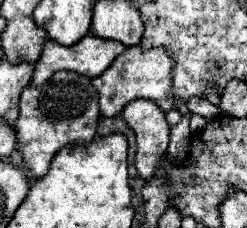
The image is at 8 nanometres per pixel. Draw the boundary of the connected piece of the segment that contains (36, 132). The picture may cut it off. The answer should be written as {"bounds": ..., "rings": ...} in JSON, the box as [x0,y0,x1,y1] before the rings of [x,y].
{"bounds":[16,70,100,178],"rings":[[[60,70],[54,72],[42,86],[28,86],[20,98],[20,116],[16,120],[18,148],[22,150],[24,164],[32,176],[40,178],[48,172],[56,152],[70,144],[88,144],[96,136],[96,124],[100,116],[98,90],[88,76]]]}

